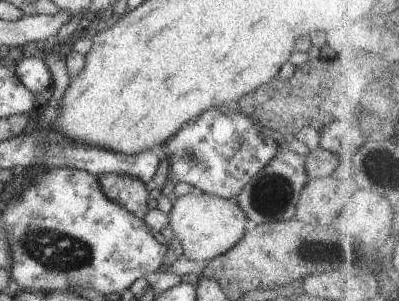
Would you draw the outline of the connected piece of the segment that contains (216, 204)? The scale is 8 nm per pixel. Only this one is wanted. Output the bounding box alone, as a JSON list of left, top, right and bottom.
[168,192,251,267]

